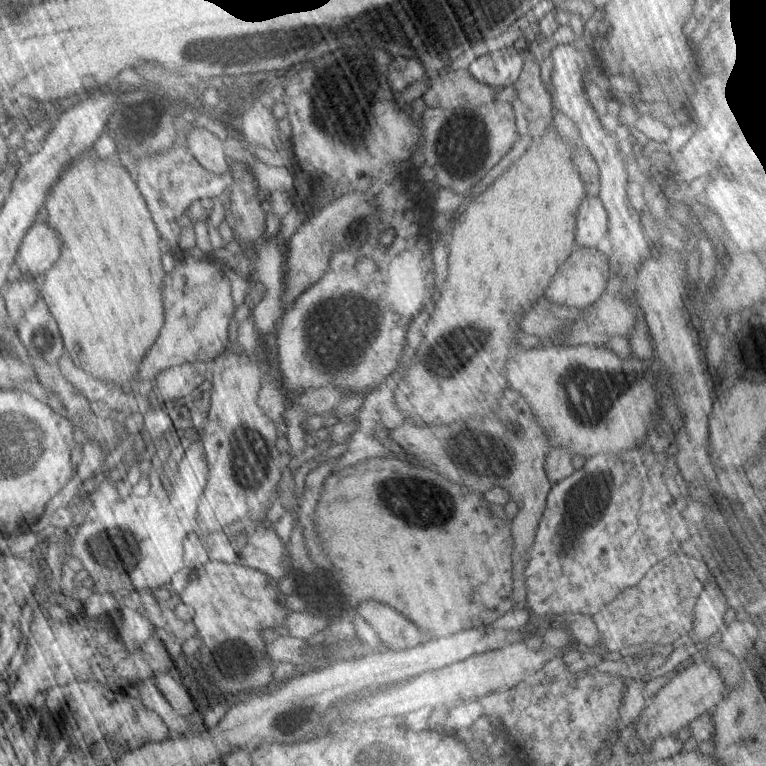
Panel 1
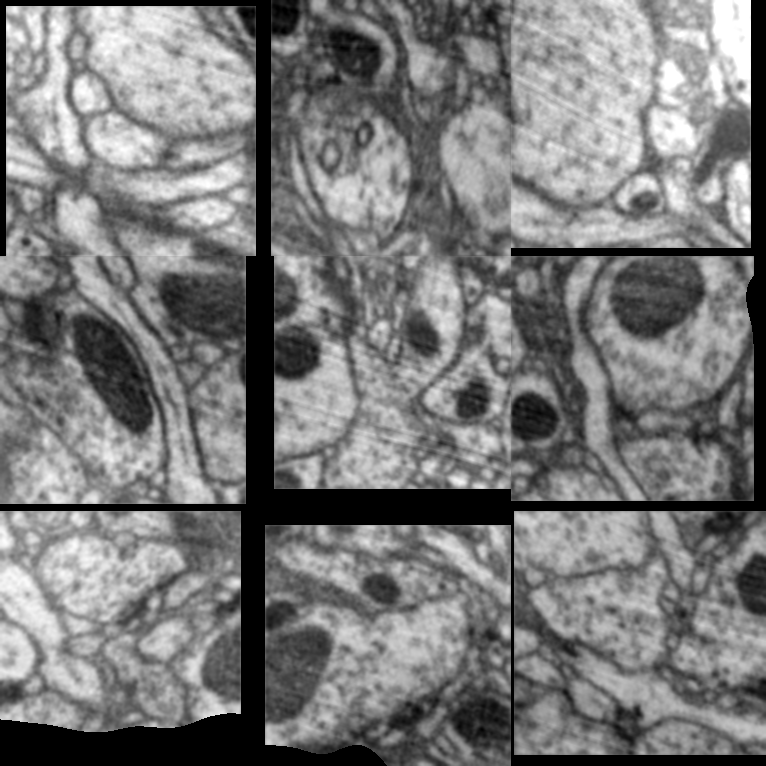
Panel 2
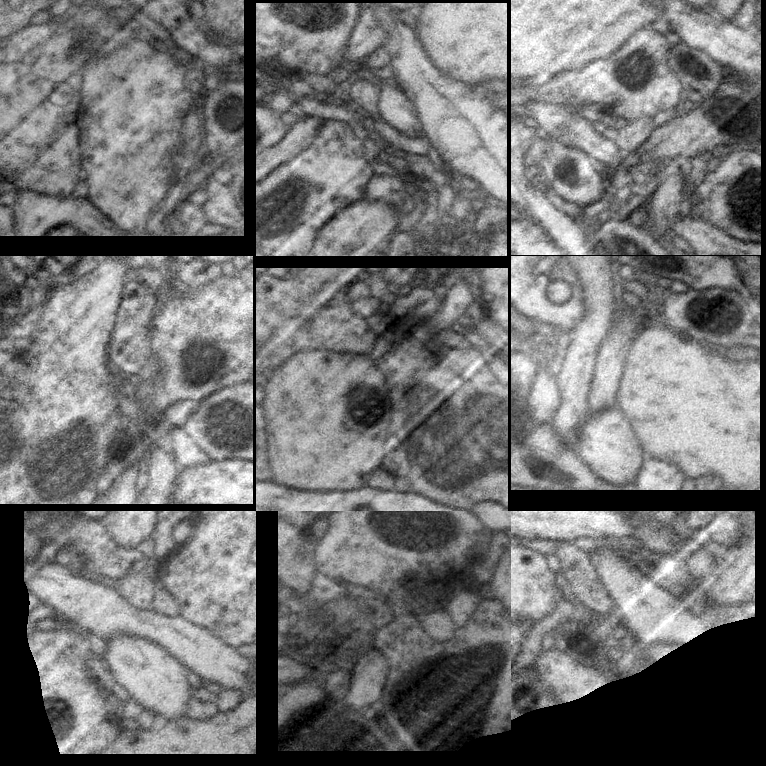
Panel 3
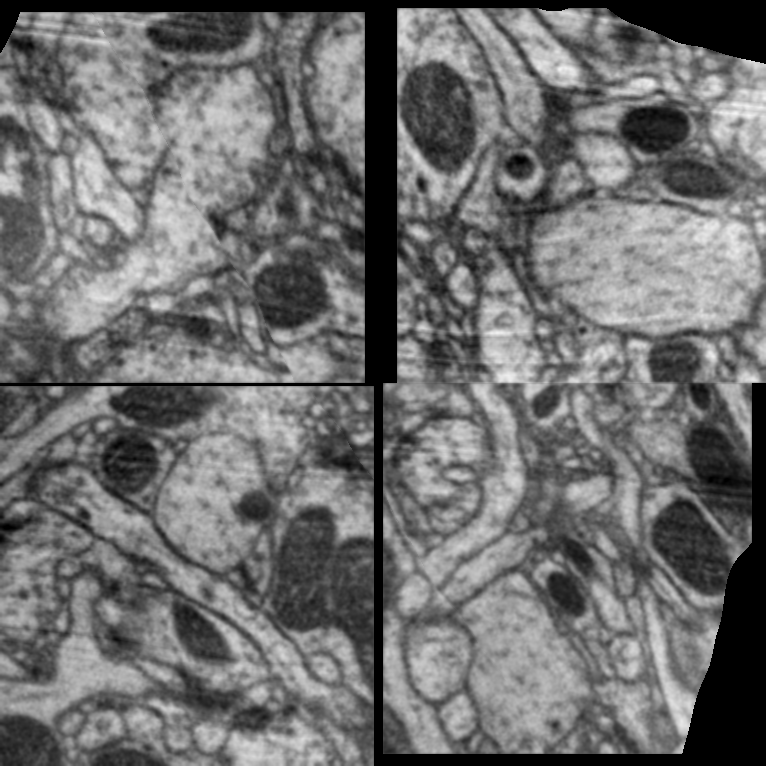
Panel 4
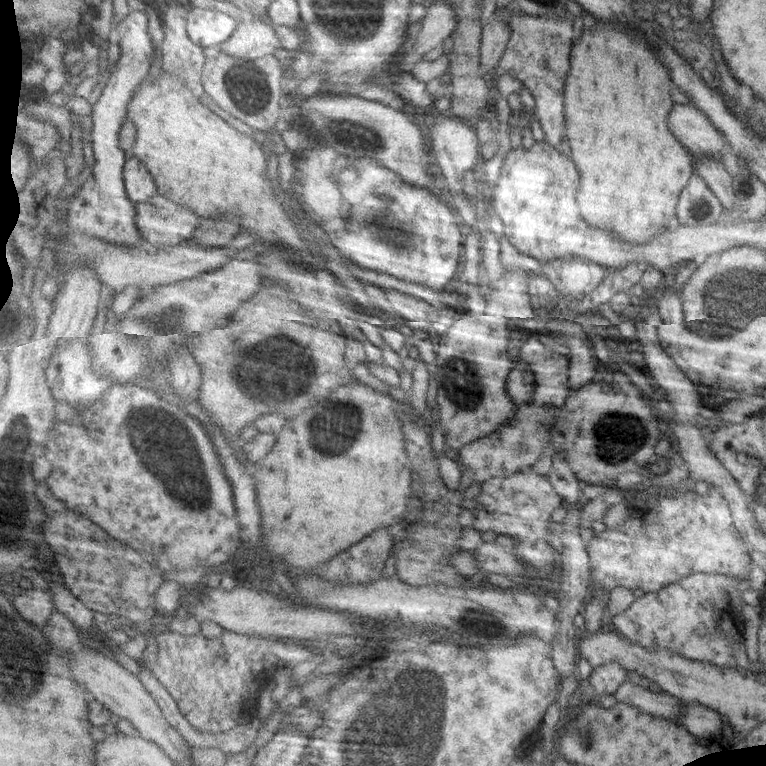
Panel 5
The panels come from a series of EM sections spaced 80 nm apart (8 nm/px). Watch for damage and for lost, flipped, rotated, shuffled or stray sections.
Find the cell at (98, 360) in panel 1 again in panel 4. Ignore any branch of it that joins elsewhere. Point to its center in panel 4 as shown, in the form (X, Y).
(642, 265)

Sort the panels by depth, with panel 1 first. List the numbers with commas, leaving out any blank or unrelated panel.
1, 5, 2, 3, 4

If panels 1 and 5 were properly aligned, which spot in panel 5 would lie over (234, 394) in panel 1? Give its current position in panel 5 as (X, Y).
(508, 303)

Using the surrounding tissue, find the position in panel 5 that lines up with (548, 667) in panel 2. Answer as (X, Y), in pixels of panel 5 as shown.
(639, 689)

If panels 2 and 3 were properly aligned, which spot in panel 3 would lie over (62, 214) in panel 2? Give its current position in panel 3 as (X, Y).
(548, 531)

